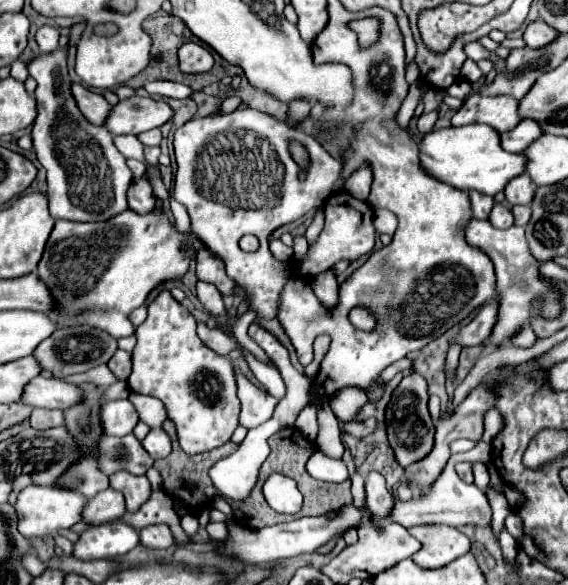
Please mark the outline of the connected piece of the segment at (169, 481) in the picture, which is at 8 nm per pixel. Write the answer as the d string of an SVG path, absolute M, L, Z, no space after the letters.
M165 421L165 423L163 423L163 429L167 431L167 435L169 435L171 441L173 441L173 451L171 451L171 455L165 457L165 459L161 459L161 461L155 461L155 469L157 469L157 471L161 473L161 477L163 477L165 491L167 491L173 499L183 501L189 509L207 503L209 499L215 497L215 487L213 487L213 483L211 483L209 475L207 475L207 469L209 469L213 463L217 463L219 459L223 459L223 453L233 453L233 451L237 449L237 445L233 445L233 443L225 443L225 445L213 449L211 453L187 455L187 453L183 453L183 449L181 449L179 443L177 443L175 425L173 425L171 421Z

